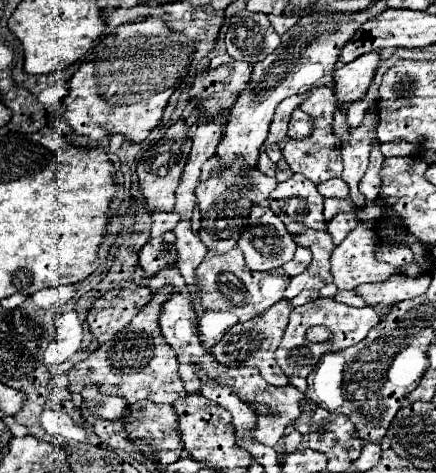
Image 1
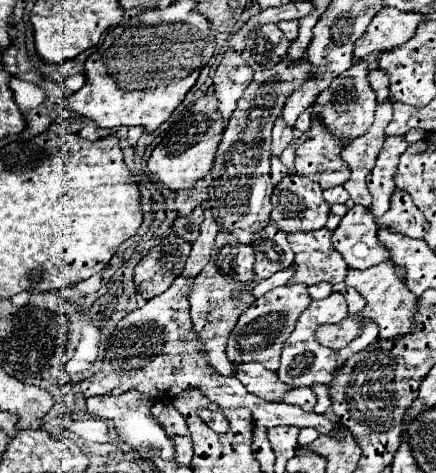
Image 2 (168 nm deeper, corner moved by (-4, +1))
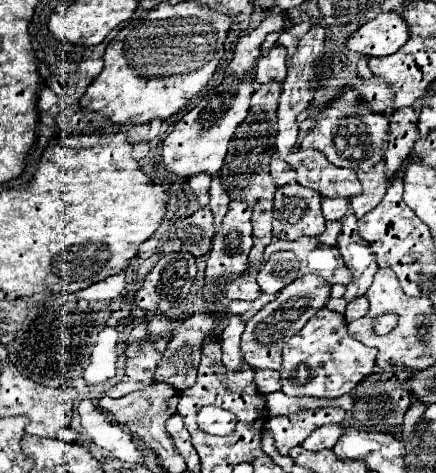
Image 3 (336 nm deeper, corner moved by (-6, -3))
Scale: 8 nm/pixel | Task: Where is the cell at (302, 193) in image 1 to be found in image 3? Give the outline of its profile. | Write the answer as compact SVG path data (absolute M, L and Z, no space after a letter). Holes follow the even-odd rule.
M298 183L280 187L274 197L274 235L288 241L302 235L322 235L326 219L322 215L320 201L320 193Z

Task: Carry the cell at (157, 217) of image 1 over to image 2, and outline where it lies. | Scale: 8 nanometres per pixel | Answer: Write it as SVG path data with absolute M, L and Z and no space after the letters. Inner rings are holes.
M208 174L202 181L196 183L194 191L182 191L182 193L178 193L178 197L176 197L178 215L190 215L190 211L192 211L196 205L200 205L202 201L207 200L208 191L206 191L206 189L209 188L211 182L212 175Z

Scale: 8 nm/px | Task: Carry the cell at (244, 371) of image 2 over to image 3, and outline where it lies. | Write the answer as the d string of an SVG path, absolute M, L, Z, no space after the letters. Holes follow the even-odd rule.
M254 371L254 383L260 393L280 391L280 375L276 371Z

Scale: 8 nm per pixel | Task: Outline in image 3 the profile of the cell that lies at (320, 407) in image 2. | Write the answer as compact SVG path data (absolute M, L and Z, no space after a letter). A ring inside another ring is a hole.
M338 407L318 409L318 411L298 411L294 415L276 415L270 417L264 425L266 431L272 433L274 445L280 451L280 455L288 455L288 451L296 445L300 445L310 433L312 425L328 425L328 423L340 423L344 419L346 411Z

